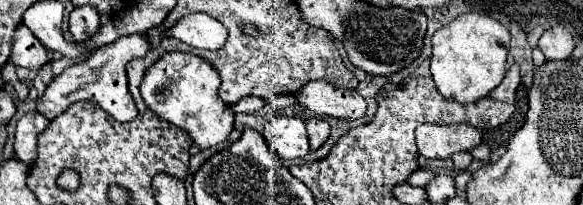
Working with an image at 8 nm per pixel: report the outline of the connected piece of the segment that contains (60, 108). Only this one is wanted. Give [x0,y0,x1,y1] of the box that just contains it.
[38,35,152,121]

